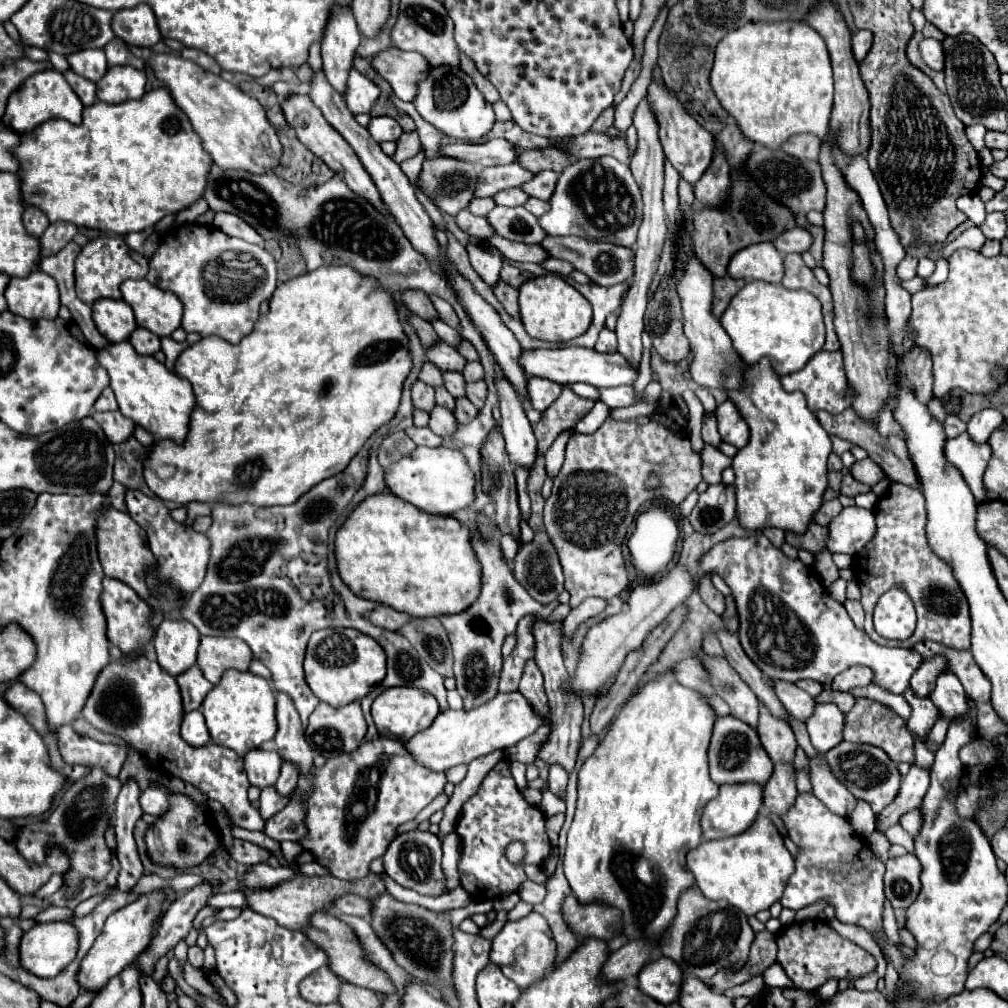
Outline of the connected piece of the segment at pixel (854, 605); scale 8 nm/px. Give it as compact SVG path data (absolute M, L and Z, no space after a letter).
M845 600L843 606L845 606L847 614L851 616L851 620L855 622L855 626L857 626L857 628L863 628L863 618L865 618L865 614L863 614L861 602L857 602L857 600Z

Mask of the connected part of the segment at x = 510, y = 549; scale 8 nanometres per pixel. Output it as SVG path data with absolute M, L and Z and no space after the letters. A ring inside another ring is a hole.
M501 536L499 538L499 550L501 550L501 554L503 554L503 558L511 564L513 562L513 558L515 558L515 554L517 554L517 542L515 542L515 538L513 536Z

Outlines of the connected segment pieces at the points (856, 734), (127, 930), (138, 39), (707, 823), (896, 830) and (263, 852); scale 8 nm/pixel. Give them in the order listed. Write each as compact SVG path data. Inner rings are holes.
M857 700L851 712L845 714L845 728L843 728L843 738L847 742L863 742L863 744L873 744L883 748L891 760L899 762L913 762L913 736L899 720L899 716L891 716L887 708L883 708L879 702L873 700Z
M153 890L147 894L141 894L135 902L127 904L125 908L113 912L99 938L95 940L91 952L83 958L81 970L79 970L79 984L83 984L85 990L101 990L109 978L117 976L127 964L131 964L143 950L147 950L153 934L155 934L155 920L159 920L163 908L165 908L167 894L163 890Z
M147 4L115 12L113 32L117 38L123 38L125 44L139 48L151 48L161 40L159 28L155 24L155 14Z
M723 784L717 798L703 808L703 840L717 840L745 832L763 804L761 792L763 788L759 784Z
M897 824L897 826L891 826L891 828L885 832L885 836L891 840L891 844L903 846L909 854L915 852L915 848L913 848L913 838L911 838L899 824Z
M235 840L233 848L229 850L229 856L233 856L235 862L251 866L257 862L267 862L273 854L267 848L261 848L253 842L245 842L245 840Z

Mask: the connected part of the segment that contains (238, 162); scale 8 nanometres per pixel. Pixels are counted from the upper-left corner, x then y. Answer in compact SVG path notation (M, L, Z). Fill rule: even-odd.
M155 54L155 56L149 58L147 64L155 70L155 76L169 88L175 104L179 104L179 108L183 108L183 112L187 112L195 132L199 132L199 136L203 140L203 148L211 154L213 162L219 168L223 168L223 170L245 170L249 174L265 174L281 162L283 146L279 142L277 130L271 126L271 122L265 116L265 110L257 104L257 100L243 94L243 90L239 86L233 86L231 82L223 80L221 76L203 70L195 62L183 60L181 56L173 56L173 54Z

